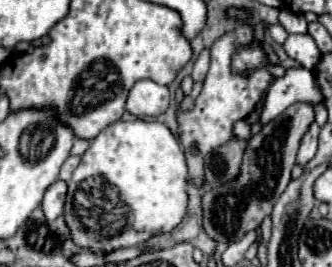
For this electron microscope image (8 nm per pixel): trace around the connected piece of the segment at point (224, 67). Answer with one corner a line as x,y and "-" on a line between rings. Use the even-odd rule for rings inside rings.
237,25
233,31
225,33
223,37
219,37
213,45
211,45
211,67
209,73
203,81
203,89
199,93
199,97
195,99
195,107
191,111
179,111
177,113
177,135
179,135
179,143
185,151
187,157
187,165
189,165
189,181
195,187
203,187
205,185
205,175
203,175
203,157
207,153
211,153
213,149
217,149
219,145
235,139
233,135
233,125
239,119
245,119
263,99
263,93
267,91
267,87
271,85
273,77
267,71
267,67
259,67
259,69
251,69
245,73
235,73
231,67
231,59
235,55
237,49
243,47
251,47
255,39
255,31
251,25
-
197,143
199,147
199,157
191,155
191,145

